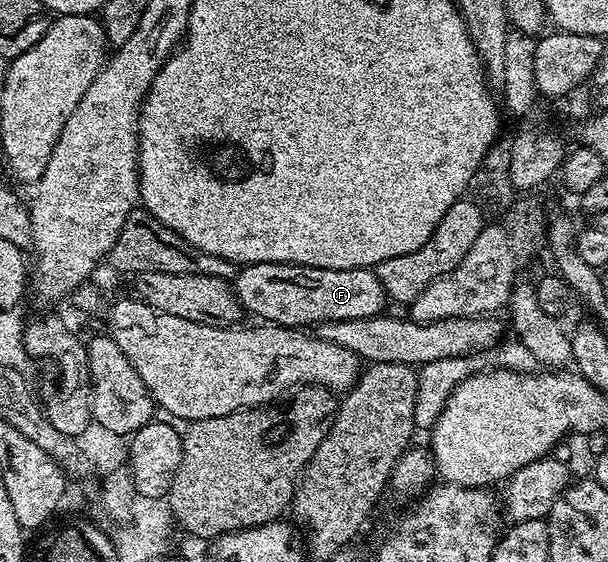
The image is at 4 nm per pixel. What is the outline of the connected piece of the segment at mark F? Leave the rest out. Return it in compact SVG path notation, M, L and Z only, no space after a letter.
M247 264L236 273L231 285L246 313L254 312L262 321L282 324L284 328L304 329L309 326L305 324L371 318L382 315L387 305L385 291L373 268L327 270L302 264Z

